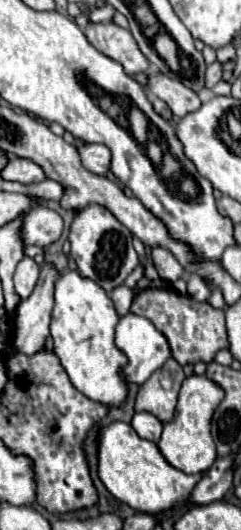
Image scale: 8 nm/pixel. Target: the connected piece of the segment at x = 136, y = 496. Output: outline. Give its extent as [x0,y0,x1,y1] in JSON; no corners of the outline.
[96,421,202,513]

